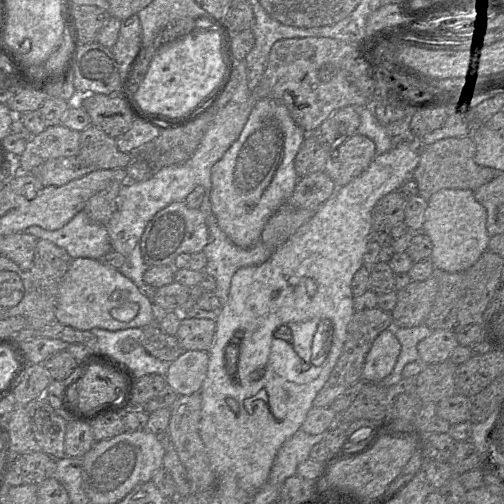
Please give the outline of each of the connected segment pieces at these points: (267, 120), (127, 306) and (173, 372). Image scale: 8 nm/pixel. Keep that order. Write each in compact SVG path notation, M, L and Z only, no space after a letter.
M262 99L253 106L239 137L213 165L211 210L220 229L236 246L250 248L261 241L262 230L269 218L287 203L300 178L294 167L294 159L307 134L295 123L285 105L274 99Z
M76 258L64 276L57 294L55 316L60 323L77 330L94 328L117 331L128 328L144 328L156 320L156 309L151 298L143 293L130 279L122 275L119 269L105 265L101 260Z
M184 351L170 364L165 375L166 383L180 396L200 392L206 378L208 363L209 352Z

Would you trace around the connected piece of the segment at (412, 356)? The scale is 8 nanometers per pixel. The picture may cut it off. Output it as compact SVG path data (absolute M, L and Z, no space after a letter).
M425 323L410 328L394 327L395 336L400 342L400 353L392 372L378 383L390 386L398 382L402 378L403 367L411 361L419 360L417 345L430 331Z

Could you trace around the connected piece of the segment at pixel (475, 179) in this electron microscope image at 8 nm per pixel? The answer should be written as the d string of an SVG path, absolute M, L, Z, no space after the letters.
M470 135L449 137L427 146L420 146L419 163L412 174L412 178L417 183L419 194L428 200L432 194L441 189L475 191L502 173L497 169L476 164L474 161L475 154L476 145Z

